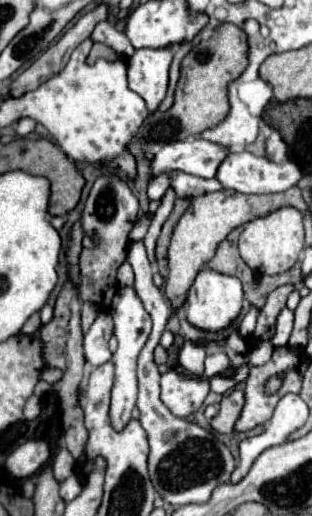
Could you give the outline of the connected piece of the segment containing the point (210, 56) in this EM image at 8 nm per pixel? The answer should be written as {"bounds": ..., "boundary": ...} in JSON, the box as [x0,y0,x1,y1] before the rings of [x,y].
{"bounds":[151,23,247,141],"boundary":[[[221,23],[209,41],[195,45],[181,61],[175,101],[171,109],[163,113],[163,121],[151,127],[151,139],[181,141],[199,135],[207,127],[215,127],[215,123],[221,123],[229,111],[227,83],[237,79],[243,73],[243,67],[247,67],[247,35],[243,35],[243,31],[239,31],[233,23]]]}

